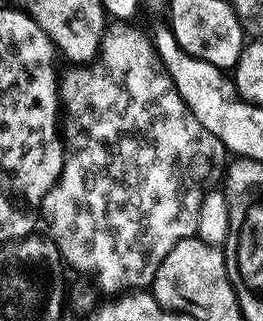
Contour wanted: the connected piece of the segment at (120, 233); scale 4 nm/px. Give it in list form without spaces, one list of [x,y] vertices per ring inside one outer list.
[[[119,21],[108,26],[101,44],[101,57],[86,65],[68,66],[68,71],[61,75],[59,83],[59,102],[61,104],[61,138],[63,141],[63,168],[53,186],[45,193],[41,204],[41,215],[47,218],[51,226],[50,234],[53,236],[56,245],[59,246],[59,253],[63,256],[63,262],[68,268],[71,267],[80,276],[86,277],[102,294],[107,297],[119,297],[124,293],[135,293],[140,289],[147,289],[155,282],[155,274],[165,261],[169,249],[177,245],[182,239],[196,238],[199,229],[199,214],[203,205],[205,188],[215,170],[222,168],[225,163],[225,148],[197,117],[185,105],[181,93],[177,93],[171,74],[167,72],[167,64],[155,52],[151,39],[139,27],[130,27],[131,23]]]

